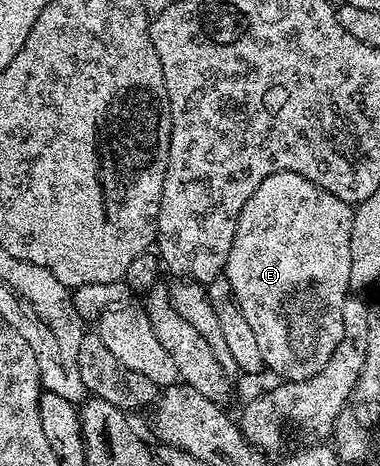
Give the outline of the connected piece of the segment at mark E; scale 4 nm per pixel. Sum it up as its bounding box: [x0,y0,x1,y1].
[224,171,356,381]

